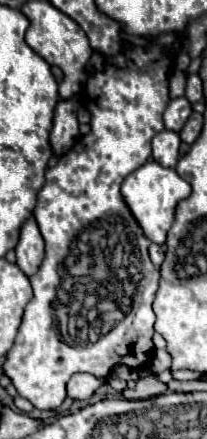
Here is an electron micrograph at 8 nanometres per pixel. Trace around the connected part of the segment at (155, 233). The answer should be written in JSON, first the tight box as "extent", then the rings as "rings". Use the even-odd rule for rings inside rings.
{"extent":[121,160,191,246],"rings":[[[153,160],[145,162],[141,168],[131,172],[121,184],[123,202],[129,206],[133,218],[143,228],[145,236],[151,242],[157,242],[159,246],[163,246],[163,242],[166,241],[167,230],[173,224],[175,206],[181,200],[185,200],[189,194],[191,194],[189,182],[185,182],[173,168],[165,168],[165,166],[161,166],[161,164],[153,162]]]}

